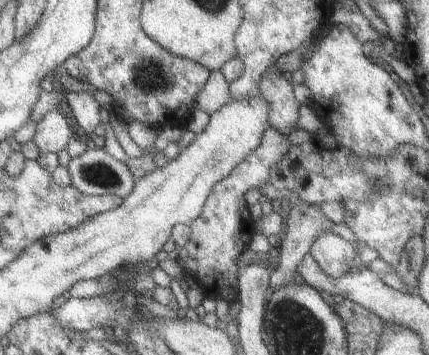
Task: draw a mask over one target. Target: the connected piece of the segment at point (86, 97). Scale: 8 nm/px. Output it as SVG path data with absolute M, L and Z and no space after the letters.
M79 91L79 92L66 92L65 103L68 104L73 119L77 121L77 125L83 129L83 133L89 136L92 132L99 131L99 104L90 93Z

